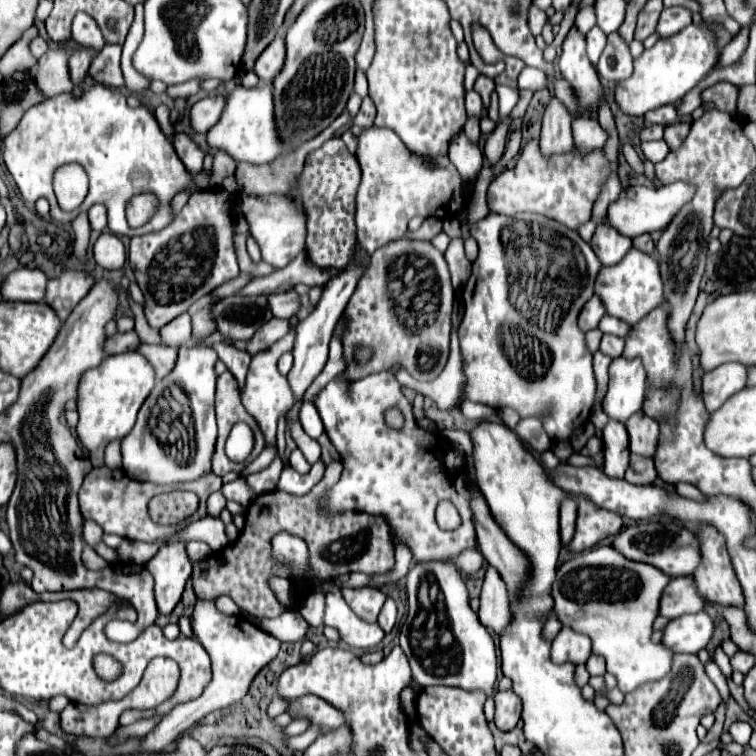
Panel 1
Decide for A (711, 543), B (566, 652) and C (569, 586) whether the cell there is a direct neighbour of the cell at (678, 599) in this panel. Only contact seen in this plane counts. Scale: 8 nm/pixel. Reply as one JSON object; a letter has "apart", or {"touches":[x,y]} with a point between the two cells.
{"A":{"touches":[698,589]},"B":"apart","C":{"touches":[661,596]}}

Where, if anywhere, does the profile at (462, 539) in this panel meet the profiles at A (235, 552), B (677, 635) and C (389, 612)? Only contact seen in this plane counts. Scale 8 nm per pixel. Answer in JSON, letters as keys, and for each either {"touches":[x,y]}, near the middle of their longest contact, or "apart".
{"A":{"touches":[368,513]},"B":"apart","C":"apart"}

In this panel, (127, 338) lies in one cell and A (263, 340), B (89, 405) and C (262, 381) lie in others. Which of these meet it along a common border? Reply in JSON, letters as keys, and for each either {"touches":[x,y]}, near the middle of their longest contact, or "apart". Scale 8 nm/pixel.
{"A":"apart","B":{"touches":[121,353]},"C":"apart"}

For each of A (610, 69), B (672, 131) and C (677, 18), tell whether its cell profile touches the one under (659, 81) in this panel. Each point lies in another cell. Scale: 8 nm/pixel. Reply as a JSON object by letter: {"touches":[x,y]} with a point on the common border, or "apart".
{"A":{"touches":[628,77]},"B":"apart","C":{"touches":[675,33]}}

